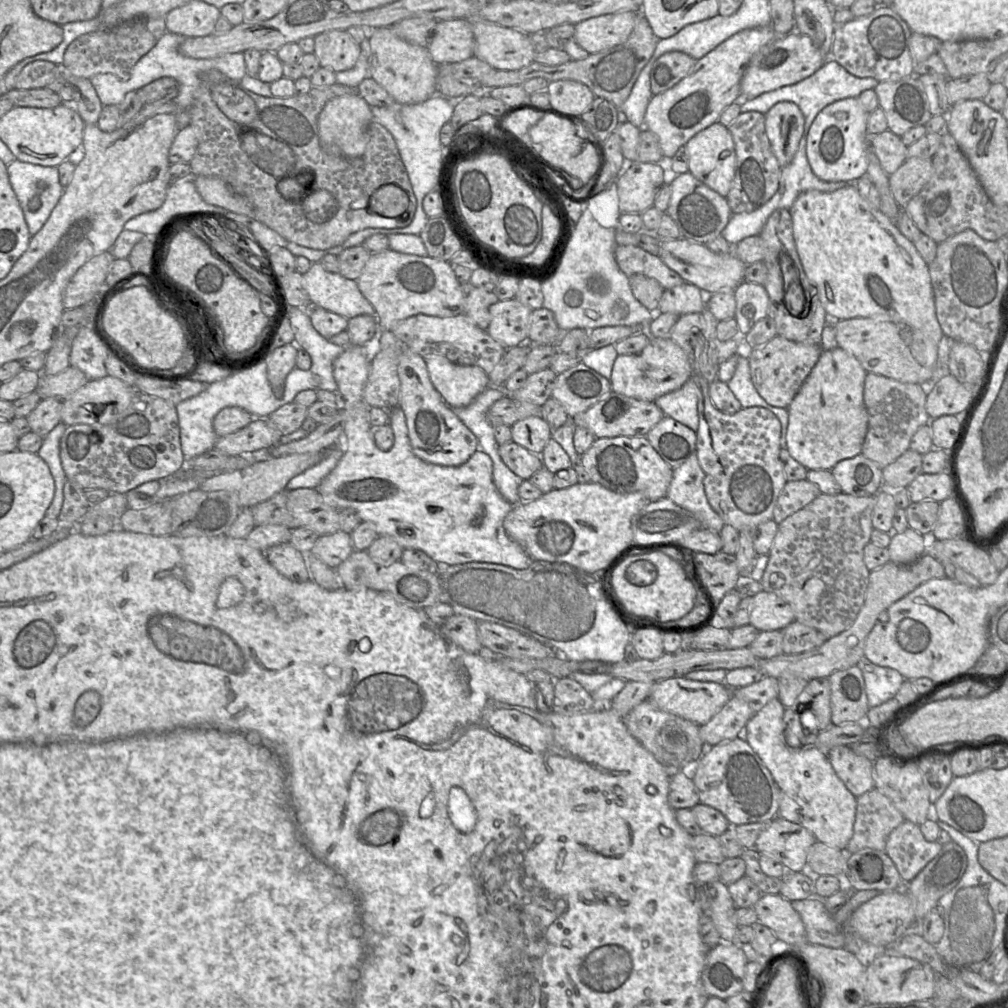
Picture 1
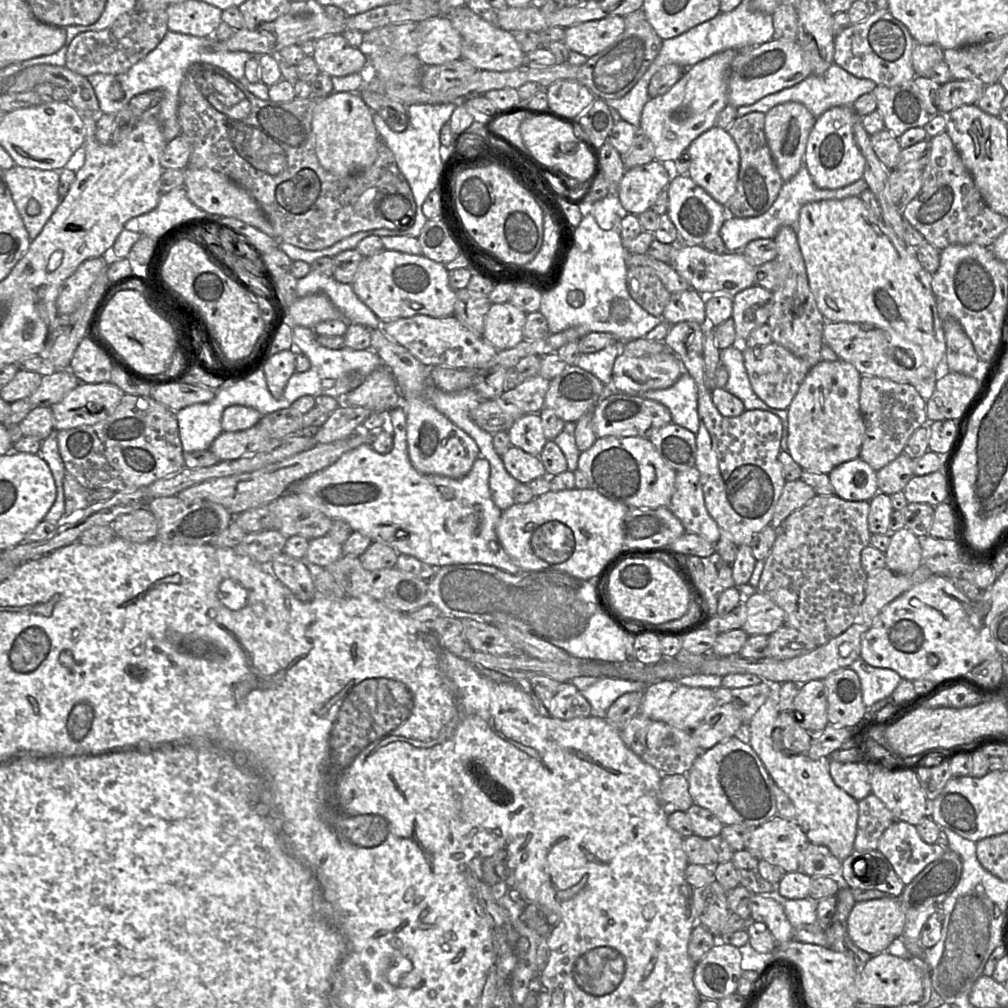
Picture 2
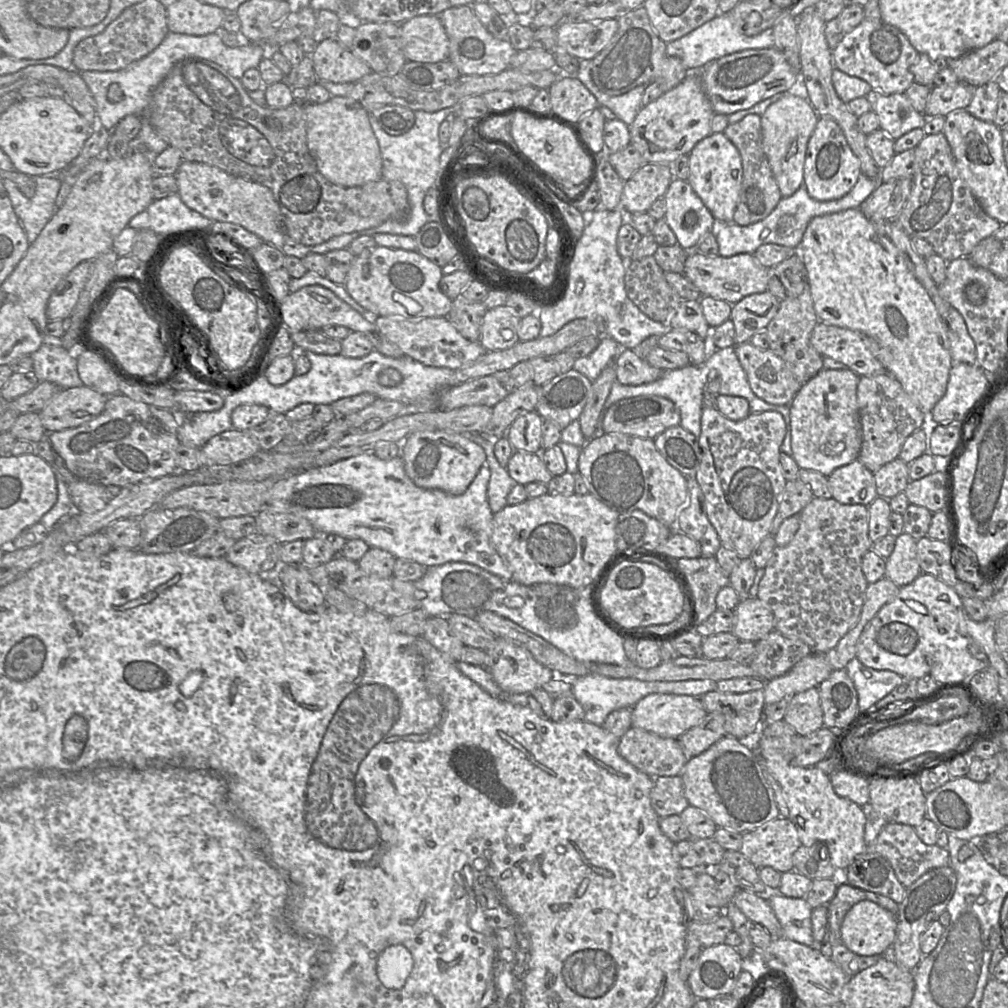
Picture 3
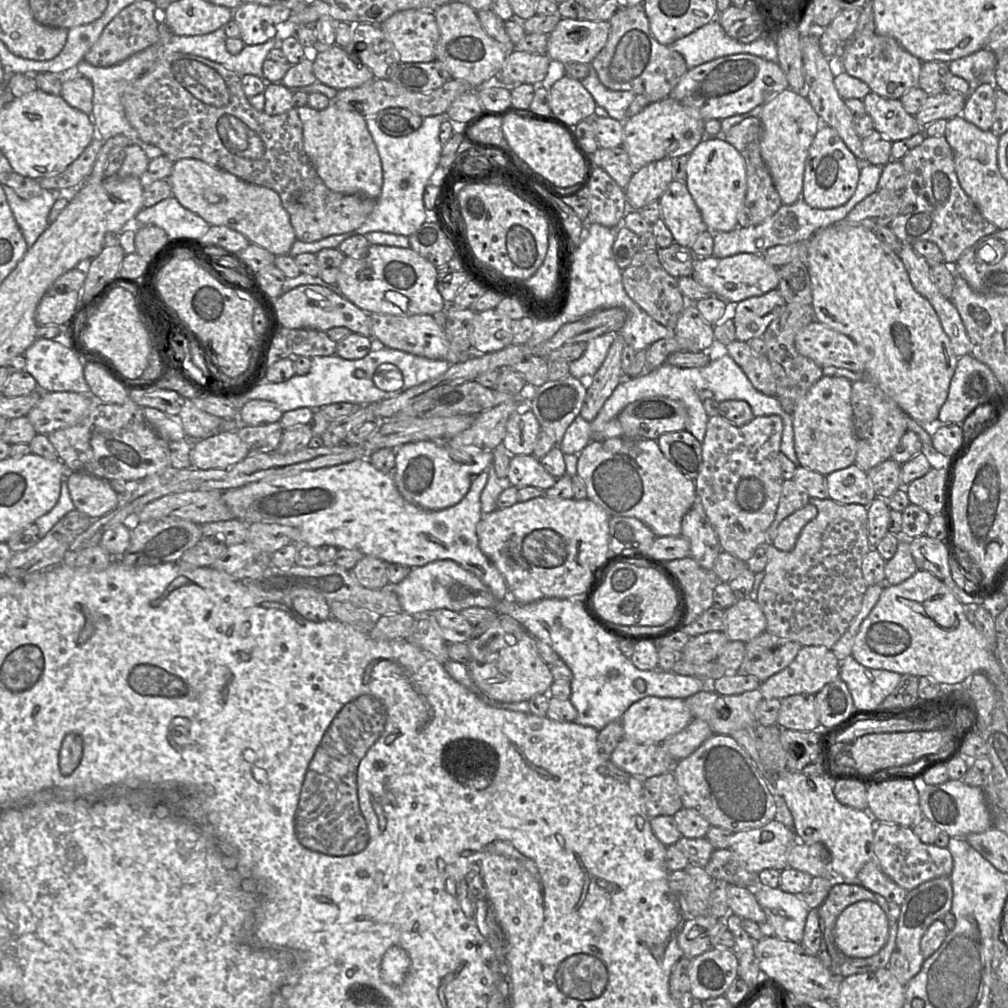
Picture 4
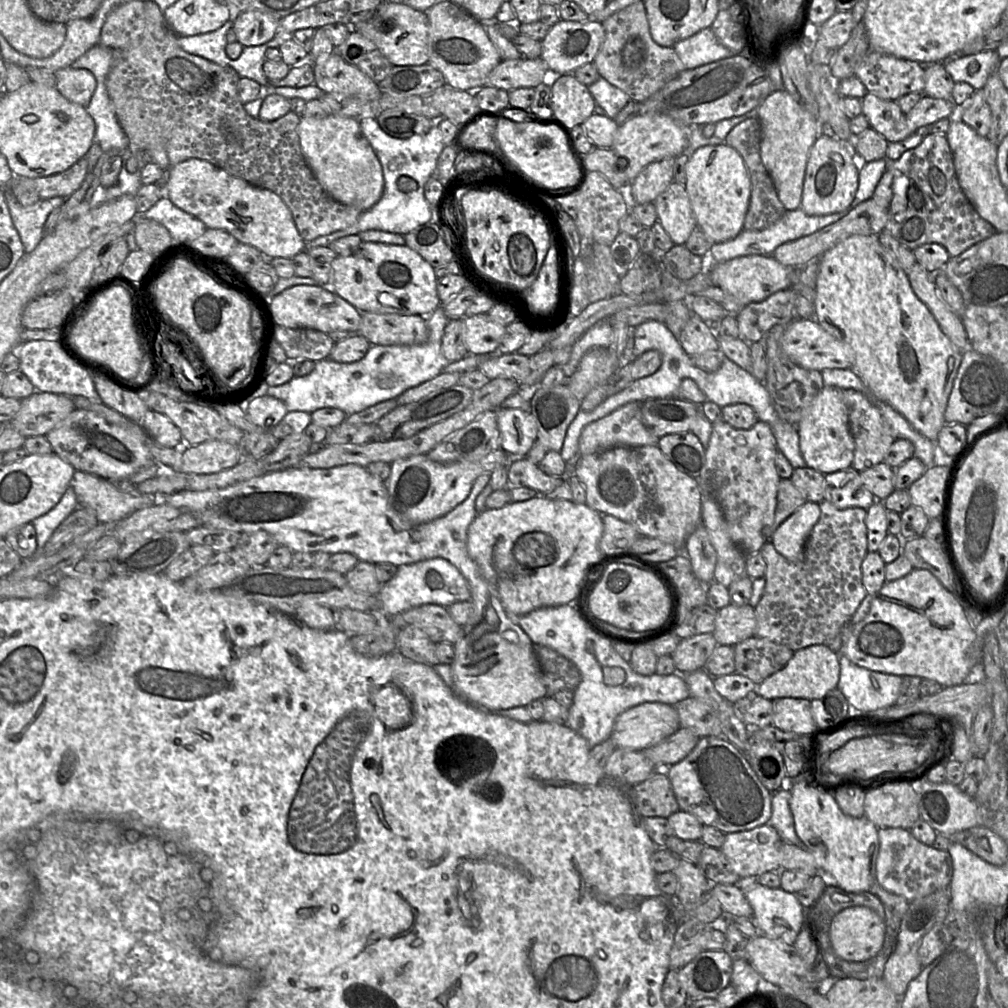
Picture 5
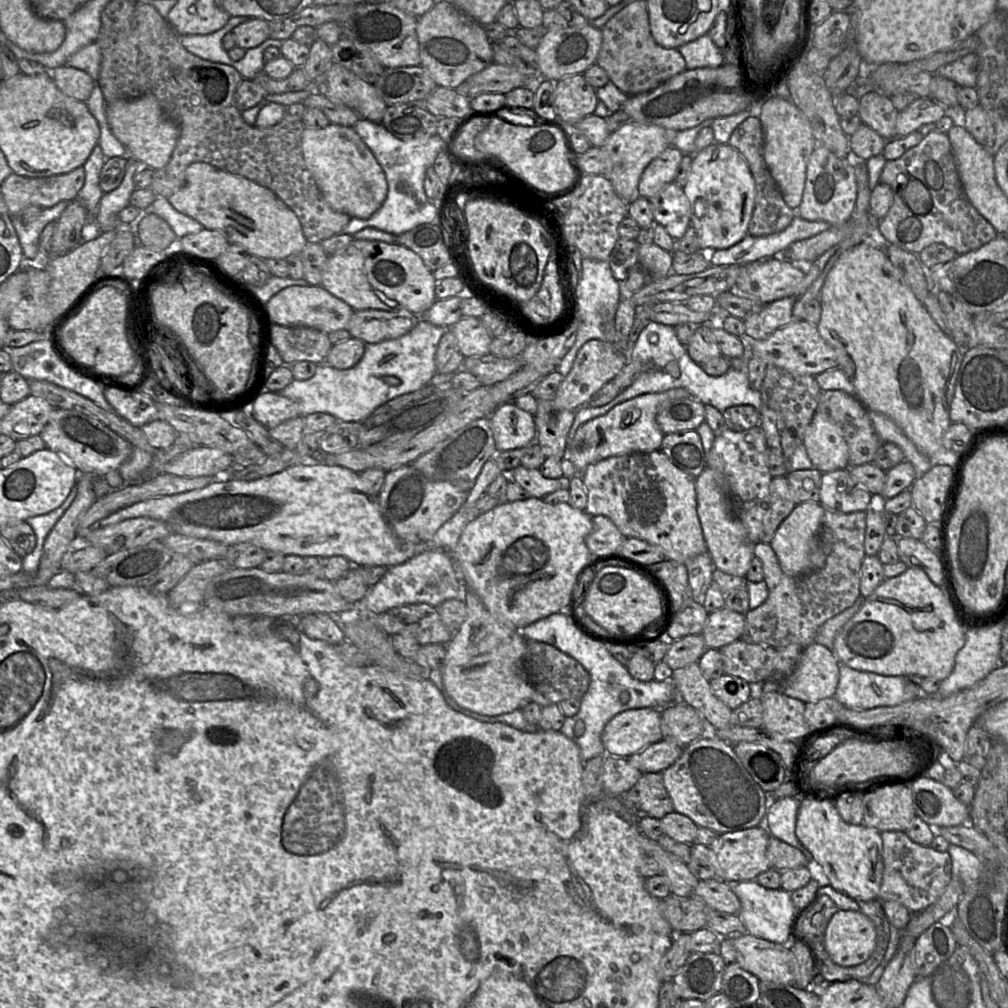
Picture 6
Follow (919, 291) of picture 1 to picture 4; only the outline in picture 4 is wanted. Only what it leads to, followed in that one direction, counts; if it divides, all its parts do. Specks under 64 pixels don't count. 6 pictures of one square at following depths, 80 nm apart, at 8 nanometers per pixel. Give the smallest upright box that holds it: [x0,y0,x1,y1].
[807,224,959,423]

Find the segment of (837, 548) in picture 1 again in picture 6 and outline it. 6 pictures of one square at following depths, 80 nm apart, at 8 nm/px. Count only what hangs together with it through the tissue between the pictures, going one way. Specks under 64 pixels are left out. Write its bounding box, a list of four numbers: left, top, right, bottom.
[741,510,866,647]

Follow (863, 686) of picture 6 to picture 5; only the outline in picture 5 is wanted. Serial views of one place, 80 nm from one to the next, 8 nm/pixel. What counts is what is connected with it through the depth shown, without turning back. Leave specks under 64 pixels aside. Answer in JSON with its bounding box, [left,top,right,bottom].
[837,655,902,711]

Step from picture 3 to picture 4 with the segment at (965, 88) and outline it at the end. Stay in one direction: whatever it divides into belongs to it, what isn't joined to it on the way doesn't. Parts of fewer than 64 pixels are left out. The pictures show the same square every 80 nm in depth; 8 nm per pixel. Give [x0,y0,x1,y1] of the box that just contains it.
[915,91,967,127]

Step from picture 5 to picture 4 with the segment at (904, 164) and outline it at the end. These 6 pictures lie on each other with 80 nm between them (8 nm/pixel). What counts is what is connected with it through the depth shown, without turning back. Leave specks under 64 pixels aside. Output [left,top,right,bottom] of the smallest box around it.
[888,135,998,264]

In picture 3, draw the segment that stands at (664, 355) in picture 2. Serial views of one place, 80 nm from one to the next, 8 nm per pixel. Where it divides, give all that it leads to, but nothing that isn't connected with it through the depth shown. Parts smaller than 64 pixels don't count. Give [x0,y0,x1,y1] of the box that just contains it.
[615,349,663,385]

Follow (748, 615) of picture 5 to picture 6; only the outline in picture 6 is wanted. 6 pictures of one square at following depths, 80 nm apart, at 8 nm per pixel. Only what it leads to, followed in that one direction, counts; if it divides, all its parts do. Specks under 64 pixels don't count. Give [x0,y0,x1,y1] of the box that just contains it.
[702,607,746,649]

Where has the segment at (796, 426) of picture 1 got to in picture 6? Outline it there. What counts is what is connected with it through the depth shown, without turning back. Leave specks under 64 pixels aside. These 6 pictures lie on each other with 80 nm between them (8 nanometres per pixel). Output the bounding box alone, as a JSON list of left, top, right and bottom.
[803,413,848,472]

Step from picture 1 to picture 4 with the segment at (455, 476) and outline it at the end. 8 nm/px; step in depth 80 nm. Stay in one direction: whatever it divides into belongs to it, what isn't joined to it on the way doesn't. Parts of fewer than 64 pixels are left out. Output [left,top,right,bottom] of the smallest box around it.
[222,458,509,600]

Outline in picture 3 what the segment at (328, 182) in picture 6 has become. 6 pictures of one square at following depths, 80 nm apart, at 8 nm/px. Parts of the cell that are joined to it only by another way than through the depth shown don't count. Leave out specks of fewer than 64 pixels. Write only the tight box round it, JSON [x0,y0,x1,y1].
[301,96,382,187]

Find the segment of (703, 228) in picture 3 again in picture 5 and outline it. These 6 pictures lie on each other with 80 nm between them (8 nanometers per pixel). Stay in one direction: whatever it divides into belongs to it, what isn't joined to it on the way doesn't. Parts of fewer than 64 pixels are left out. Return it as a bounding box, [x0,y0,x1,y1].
[655,181,697,245]

